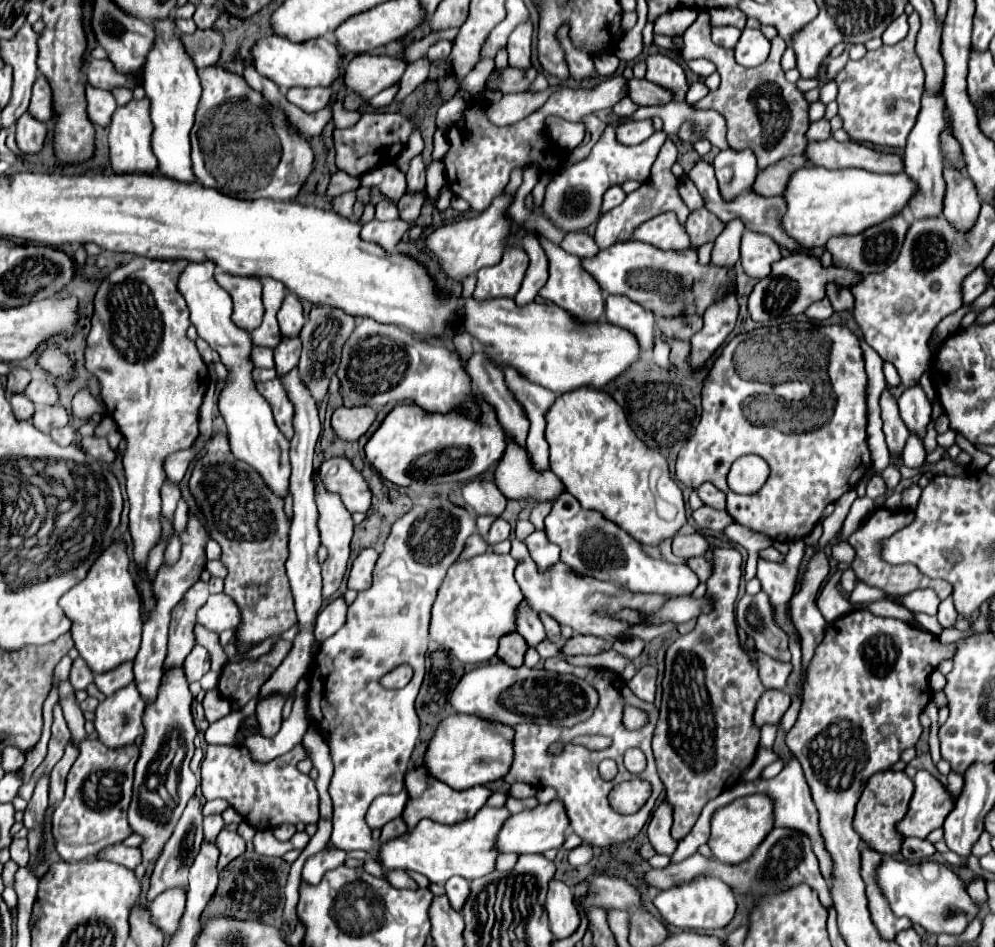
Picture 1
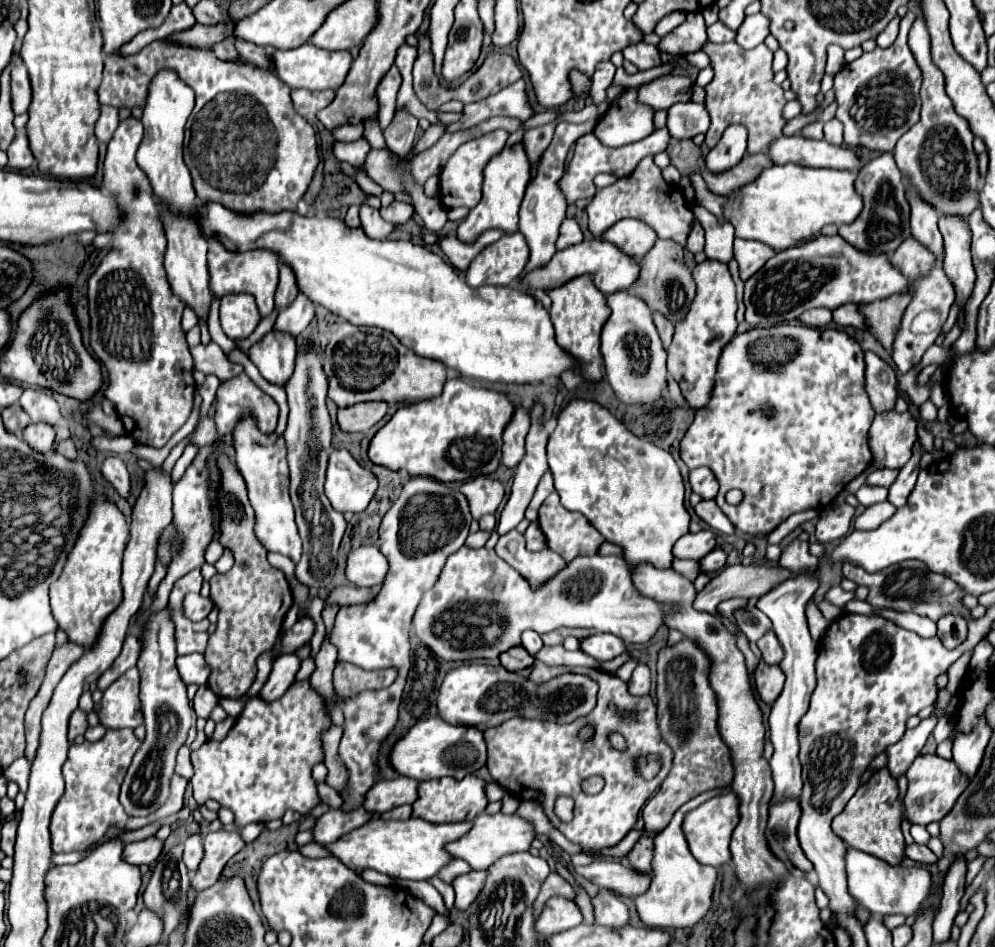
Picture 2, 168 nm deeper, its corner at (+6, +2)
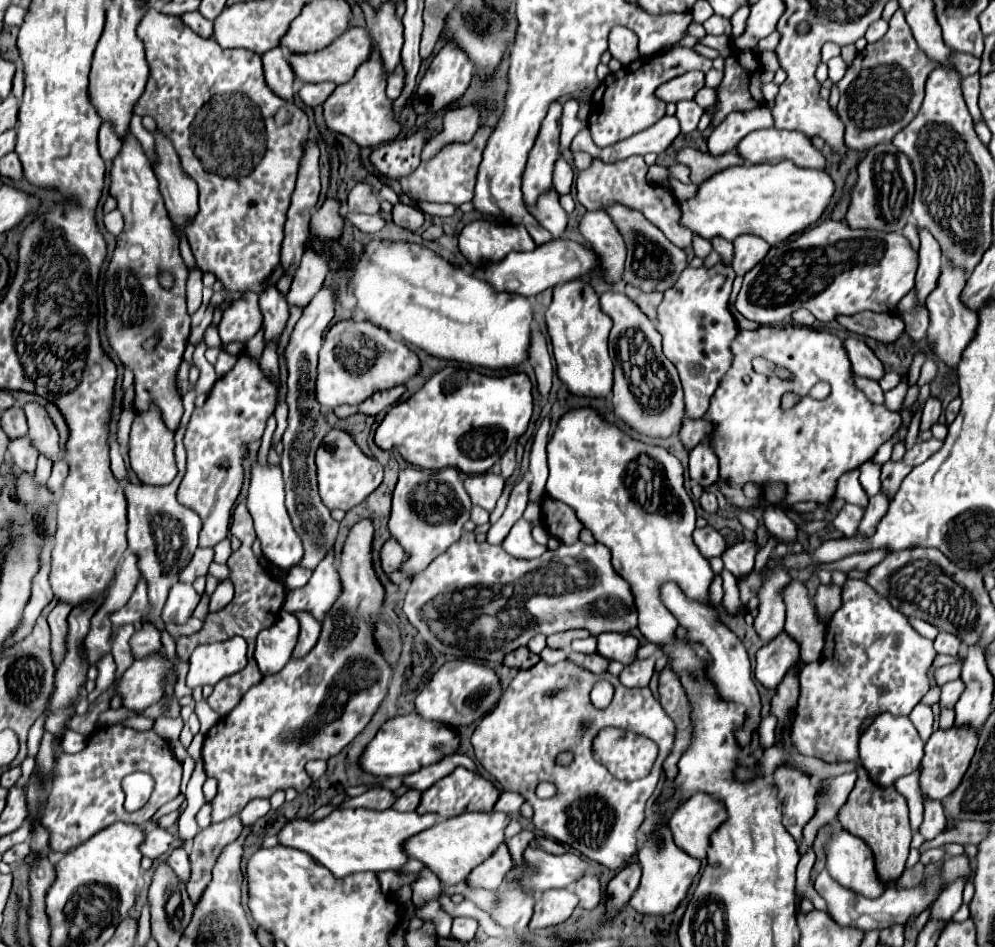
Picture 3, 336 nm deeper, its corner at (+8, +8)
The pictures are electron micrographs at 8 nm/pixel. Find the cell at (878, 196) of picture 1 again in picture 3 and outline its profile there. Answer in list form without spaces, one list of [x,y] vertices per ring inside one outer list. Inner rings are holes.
[[[787,161],[777,165],[745,163],[719,171],[697,185],[697,193],[691,199],[677,201],[681,211],[679,225],[707,241],[715,237],[733,241],[735,237],[749,233],[761,235],[769,245],[779,245],[793,233],[801,233],[817,223],[831,207],[833,195],[835,183],[821,169],[799,169]]]

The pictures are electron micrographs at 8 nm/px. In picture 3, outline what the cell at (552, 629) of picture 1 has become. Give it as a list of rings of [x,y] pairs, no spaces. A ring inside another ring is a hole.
[[[565,631],[565,633],[555,633],[555,635],[547,637],[547,647],[549,647],[549,649],[569,649],[571,641],[581,639],[581,637],[589,637],[589,631]]]

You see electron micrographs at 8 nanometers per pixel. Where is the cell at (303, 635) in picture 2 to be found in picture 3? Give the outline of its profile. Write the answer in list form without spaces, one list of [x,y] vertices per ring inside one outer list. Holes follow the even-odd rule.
[[[279,611],[275,625],[257,635],[255,661],[263,675],[275,675],[287,665],[297,643],[297,635],[299,621],[293,613],[287,611]]]

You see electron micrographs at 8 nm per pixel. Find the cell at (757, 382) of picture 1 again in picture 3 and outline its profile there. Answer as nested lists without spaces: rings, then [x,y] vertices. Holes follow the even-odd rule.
[[[763,325],[755,331],[739,331],[735,337],[735,359],[731,365],[731,371],[721,379],[713,399],[711,407],[705,415],[705,419],[715,421],[717,429],[709,437],[711,445],[715,447],[715,453],[721,461],[721,475],[725,479],[719,489],[725,497],[731,499],[733,507],[737,509],[751,509],[759,503],[765,503],[765,499],[745,499],[741,493],[741,487],[747,481],[759,483],[765,487],[767,483],[781,481],[787,485],[785,503],[793,505],[799,501],[813,501],[813,503],[827,503],[835,495],[837,479],[861,467],[865,461],[871,461],[877,453],[877,449],[891,439],[891,435],[901,427],[901,415],[897,411],[889,411],[883,405],[871,403],[853,383],[851,383],[851,363],[847,359],[847,353],[843,351],[843,341],[827,331],[813,331],[807,327],[797,325]],[[753,357],[765,357],[769,361],[775,361],[779,367],[785,367],[793,373],[793,381],[777,379],[777,377],[765,377],[751,369]],[[749,375],[749,383],[743,379]],[[815,381],[827,381],[831,385],[831,393],[817,401],[809,395]],[[785,393],[799,395],[799,403],[793,405],[793,409],[781,409],[781,397]]]

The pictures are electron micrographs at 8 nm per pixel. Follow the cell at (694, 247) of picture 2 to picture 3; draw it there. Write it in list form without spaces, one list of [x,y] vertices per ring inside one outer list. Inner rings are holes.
[[[699,235],[693,237],[693,249],[695,249],[695,255],[701,257],[701,259],[707,259],[707,255],[713,251],[711,243],[707,243],[707,239],[699,239]]]

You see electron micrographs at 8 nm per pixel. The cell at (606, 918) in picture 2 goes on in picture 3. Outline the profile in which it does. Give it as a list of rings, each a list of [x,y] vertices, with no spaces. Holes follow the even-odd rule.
[[[585,873],[583,877],[579,877],[575,881],[575,895],[579,897],[579,905],[583,909],[593,909],[603,897],[599,879],[595,875],[591,875],[591,873]]]

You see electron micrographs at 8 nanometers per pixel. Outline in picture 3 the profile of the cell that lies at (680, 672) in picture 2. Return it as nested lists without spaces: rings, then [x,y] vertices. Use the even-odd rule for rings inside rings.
[[[665,667],[663,673],[659,675],[659,695],[661,695],[661,705],[665,713],[673,719],[675,723],[675,743],[671,753],[667,755],[663,769],[665,769],[665,787],[667,779],[675,775],[675,763],[679,761],[679,755],[683,753],[683,747],[691,741],[691,721],[689,721],[689,703],[685,697],[685,691],[679,683],[679,677]]]

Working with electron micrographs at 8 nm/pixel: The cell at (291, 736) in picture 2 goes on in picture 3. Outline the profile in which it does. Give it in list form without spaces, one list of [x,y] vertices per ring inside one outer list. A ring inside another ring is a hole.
[[[361,519],[349,529],[343,545],[341,563],[337,569],[343,589],[323,619],[323,631],[317,645],[305,657],[291,659],[283,671],[269,675],[263,679],[263,683],[251,687],[239,705],[229,715],[221,717],[219,723],[213,725],[205,735],[205,771],[207,777],[215,777],[219,783],[217,795],[211,801],[213,823],[241,813],[243,807],[255,797],[271,797],[275,791],[289,787],[295,787],[299,793],[303,793],[311,785],[305,763],[311,759],[329,759],[337,755],[365,729],[385,699],[393,669],[373,637],[373,619],[383,615],[385,589],[373,569],[371,549],[373,521]]]

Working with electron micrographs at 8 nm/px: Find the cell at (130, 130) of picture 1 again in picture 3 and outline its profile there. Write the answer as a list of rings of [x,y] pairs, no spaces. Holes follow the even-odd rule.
[[[133,135],[123,143],[121,155],[113,161],[111,195],[117,199],[119,211],[123,211],[125,229],[117,237],[117,247],[103,279],[107,339],[124,369],[133,369],[135,373],[137,411],[145,411],[153,401],[161,407],[167,427],[175,431],[183,415],[183,403],[175,389],[175,373],[189,339],[189,315],[185,309],[185,281],[189,271],[179,253],[179,239],[165,211],[157,177]],[[161,271],[175,275],[173,289],[167,291],[159,285]],[[153,333],[159,333],[161,341],[151,352],[145,352],[142,343]]]

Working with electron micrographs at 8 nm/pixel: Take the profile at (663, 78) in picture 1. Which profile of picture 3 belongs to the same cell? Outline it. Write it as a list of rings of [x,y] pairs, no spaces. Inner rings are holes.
[[[613,27],[611,33],[609,33],[607,51],[613,55],[613,59],[621,61],[623,65],[633,63],[635,59],[639,59],[637,35],[627,27]]]

